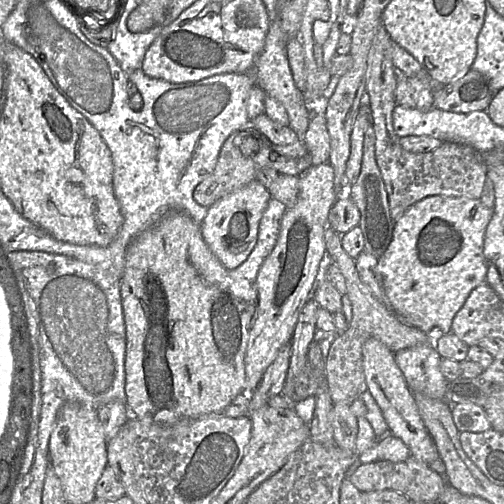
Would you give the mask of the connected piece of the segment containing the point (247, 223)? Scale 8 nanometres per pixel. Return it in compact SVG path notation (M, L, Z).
M257 179L245 187L226 195L211 207L200 224L206 244L228 270L241 265L252 252L258 237L260 219L272 198L268 190Z

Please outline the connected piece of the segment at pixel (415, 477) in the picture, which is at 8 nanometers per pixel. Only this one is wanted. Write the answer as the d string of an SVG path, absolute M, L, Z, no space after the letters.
M412 456L400 463L377 461L362 464L347 478L360 492L393 490L415 502L430 502L437 499L446 486L446 480L443 476Z

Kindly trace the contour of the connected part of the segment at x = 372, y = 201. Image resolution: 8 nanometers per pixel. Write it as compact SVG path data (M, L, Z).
M373 123L367 127L364 135L361 170L357 180L347 187L346 194L353 200L360 212L359 227L364 236L364 250L376 258L380 258L389 246L394 229L394 221L390 215L388 195L375 156L376 135Z

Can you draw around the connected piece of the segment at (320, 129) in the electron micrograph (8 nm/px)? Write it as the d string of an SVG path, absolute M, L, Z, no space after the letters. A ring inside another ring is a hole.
M316 109L315 115L311 115L308 130L302 141L311 155L312 165L328 162L331 149L330 135L322 109Z

